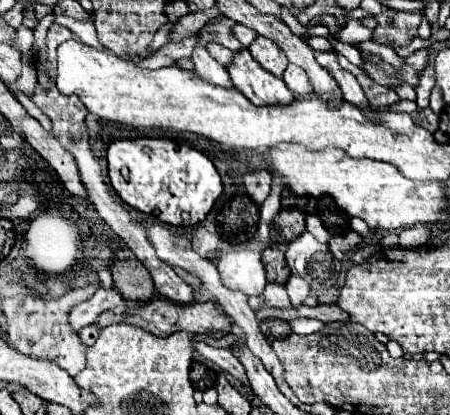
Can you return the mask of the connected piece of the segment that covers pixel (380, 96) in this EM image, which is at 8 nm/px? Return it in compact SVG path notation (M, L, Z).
M336 52L336 55L340 66L349 72L352 72L352 74L358 78L358 82L360 82L360 86L362 86L362 90L364 90L364 94L366 94L366 98L368 98L368 102L370 102L372 106L388 108L388 106L400 102L400 98L398 98L398 94L396 94L394 90L376 84L372 78L368 78L368 76L364 74L364 70L360 70L358 66L354 66L354 64L349 62L340 53Z

